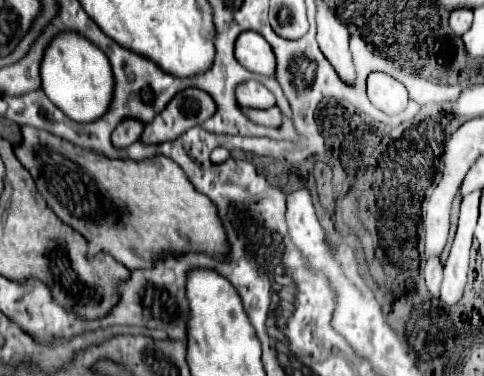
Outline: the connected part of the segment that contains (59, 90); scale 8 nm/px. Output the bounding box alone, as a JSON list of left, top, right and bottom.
[40,31,114,121]

